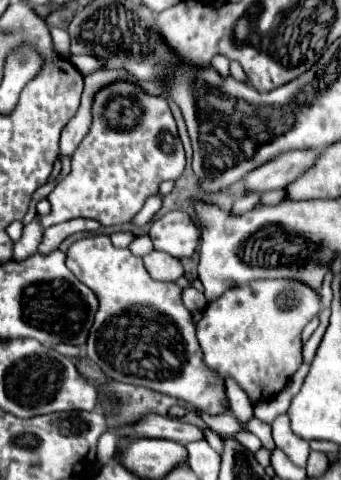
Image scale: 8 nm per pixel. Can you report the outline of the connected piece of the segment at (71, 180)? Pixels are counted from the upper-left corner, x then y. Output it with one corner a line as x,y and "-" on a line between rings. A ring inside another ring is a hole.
120,78
104,86
92,98
90,130
72,156
70,174
62,182
58,182
48,196
52,204
52,214
40,216
42,228
80,216
98,220
102,226
126,224
144,206
144,200
148,196
158,194
158,186
164,180
178,180
182,172
184,172
184,148
166,98
148,96
148,92
144,92
136,82

